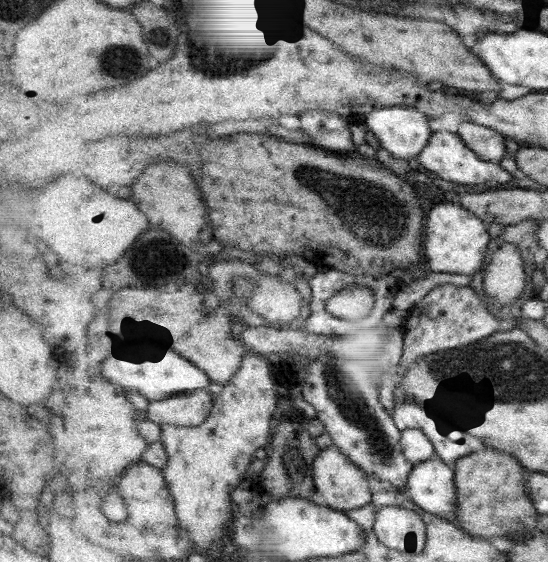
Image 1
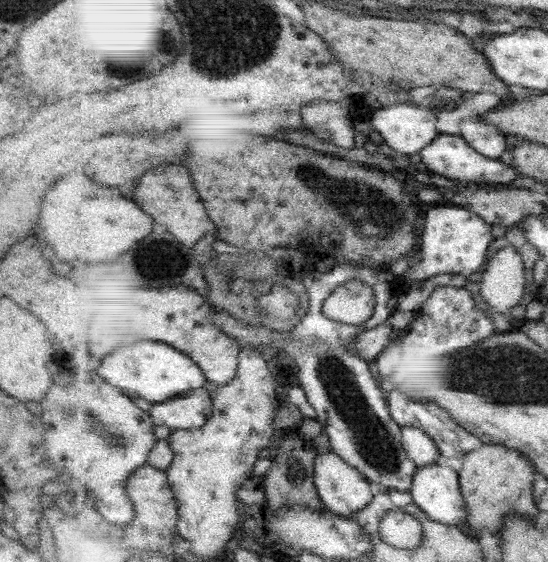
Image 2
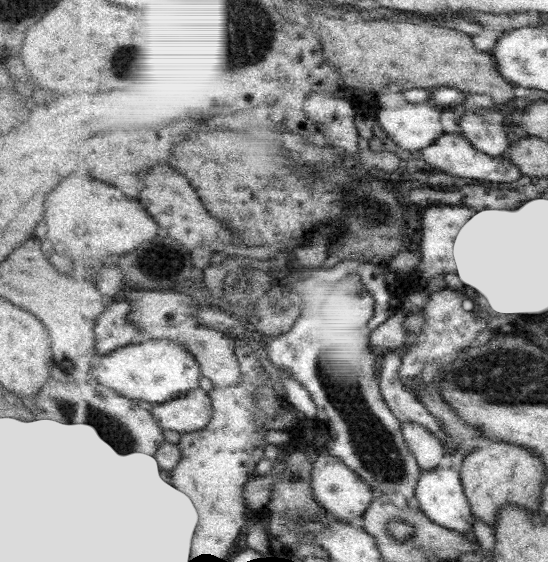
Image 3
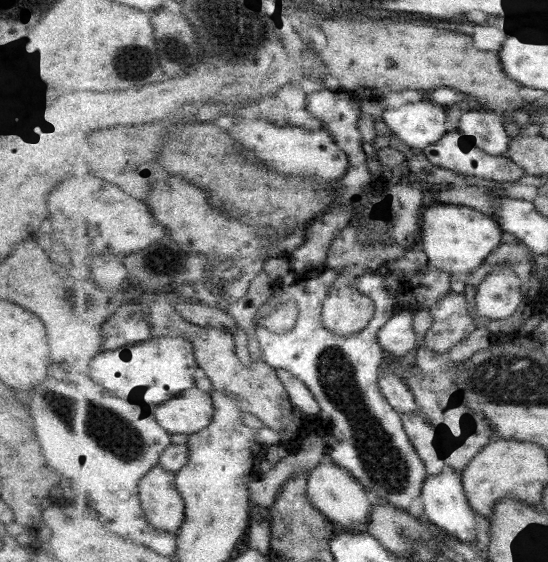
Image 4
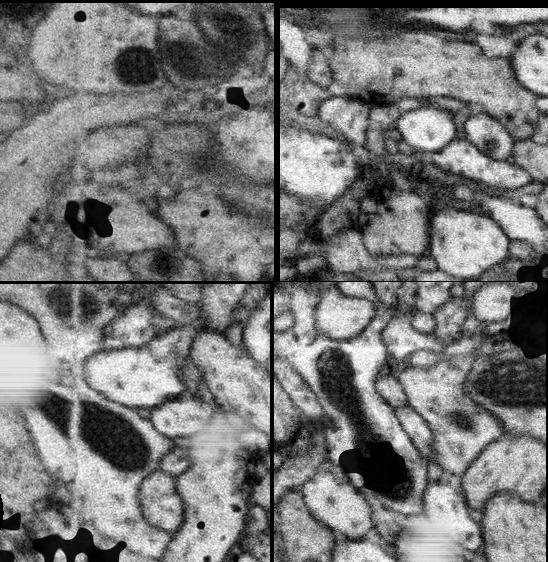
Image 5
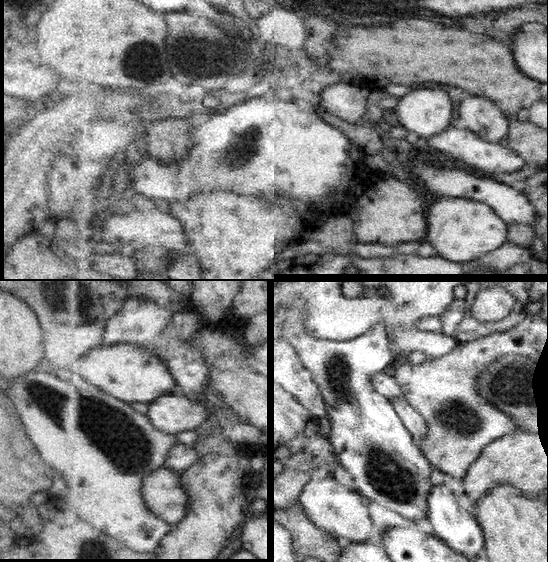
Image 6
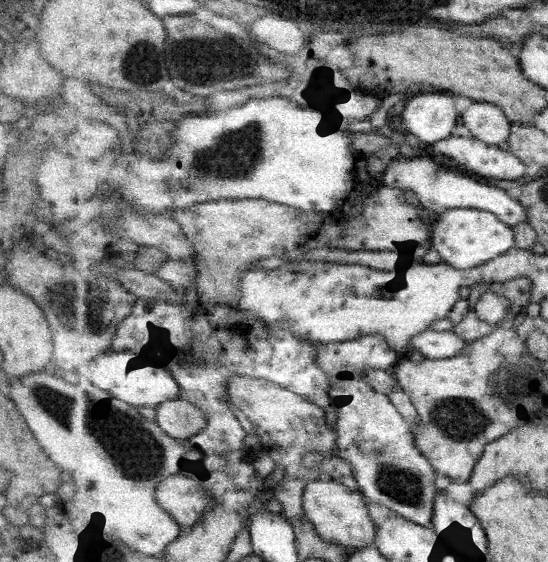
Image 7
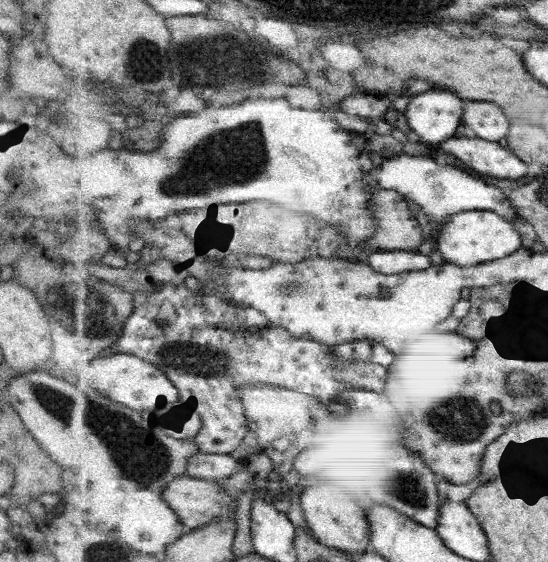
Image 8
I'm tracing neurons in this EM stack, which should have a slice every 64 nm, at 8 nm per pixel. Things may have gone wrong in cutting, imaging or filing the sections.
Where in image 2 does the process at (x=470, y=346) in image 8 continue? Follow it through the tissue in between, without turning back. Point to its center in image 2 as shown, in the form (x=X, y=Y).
(x=371, y=344)

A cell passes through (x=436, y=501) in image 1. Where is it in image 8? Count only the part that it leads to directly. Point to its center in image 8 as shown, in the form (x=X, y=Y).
(x=458, y=527)

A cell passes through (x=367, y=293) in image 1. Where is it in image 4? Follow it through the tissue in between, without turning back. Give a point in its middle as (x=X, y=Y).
(x=347, y=312)

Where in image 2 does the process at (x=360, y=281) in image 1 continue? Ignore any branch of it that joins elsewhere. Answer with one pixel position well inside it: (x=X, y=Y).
(x=351, y=406)

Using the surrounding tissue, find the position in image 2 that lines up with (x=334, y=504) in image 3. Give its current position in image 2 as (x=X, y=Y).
(x=334, y=504)

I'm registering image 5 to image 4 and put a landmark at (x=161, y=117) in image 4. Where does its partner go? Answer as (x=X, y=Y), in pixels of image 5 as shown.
(x=161, y=119)

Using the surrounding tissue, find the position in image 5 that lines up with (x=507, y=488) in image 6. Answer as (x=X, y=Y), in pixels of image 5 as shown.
(x=507, y=489)

